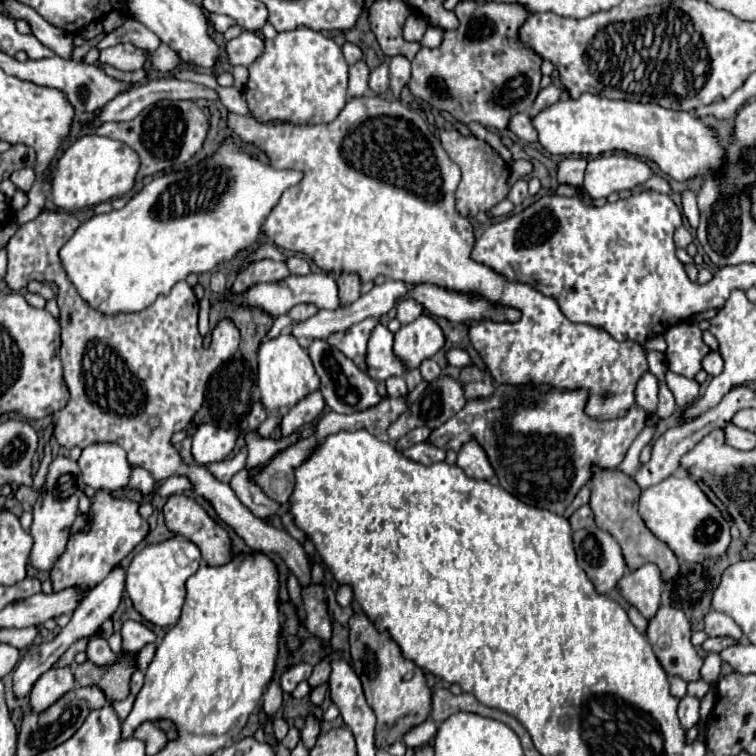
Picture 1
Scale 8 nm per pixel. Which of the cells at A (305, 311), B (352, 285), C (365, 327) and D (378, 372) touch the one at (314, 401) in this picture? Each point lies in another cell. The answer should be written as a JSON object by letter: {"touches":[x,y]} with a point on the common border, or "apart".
{"A":"apart","B":"apart","C":"apart","D":"apart"}

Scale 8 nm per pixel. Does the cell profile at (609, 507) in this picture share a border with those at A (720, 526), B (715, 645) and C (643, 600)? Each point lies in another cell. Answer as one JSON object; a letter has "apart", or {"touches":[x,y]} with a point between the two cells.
{"A":{"touches":[652,531]},"B":"apart","C":{"touches":[652,563]}}

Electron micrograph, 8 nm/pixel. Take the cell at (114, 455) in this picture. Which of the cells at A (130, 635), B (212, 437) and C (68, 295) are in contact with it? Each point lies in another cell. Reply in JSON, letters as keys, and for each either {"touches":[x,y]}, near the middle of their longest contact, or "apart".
{"A":"apart","B":"apart","C":{"touches":[112,443]}}

